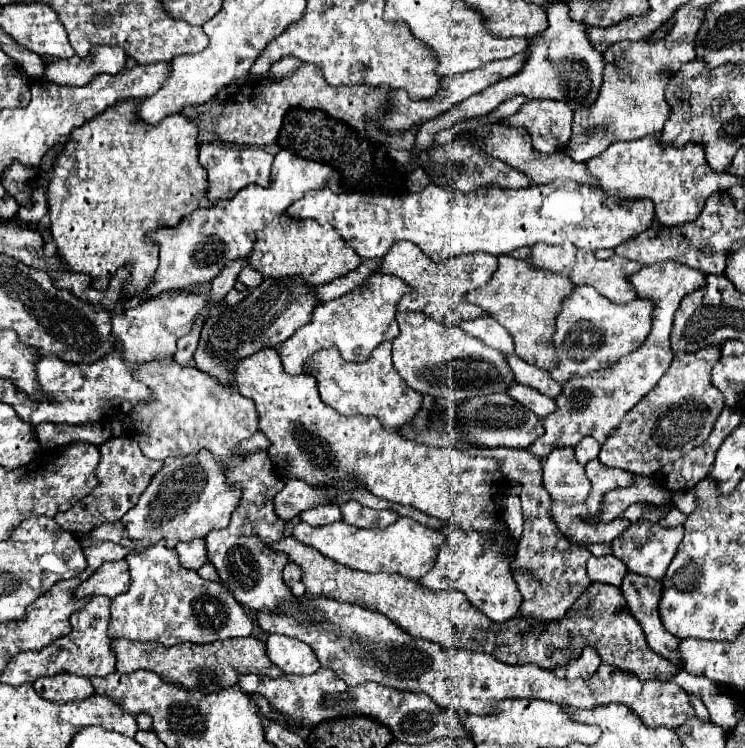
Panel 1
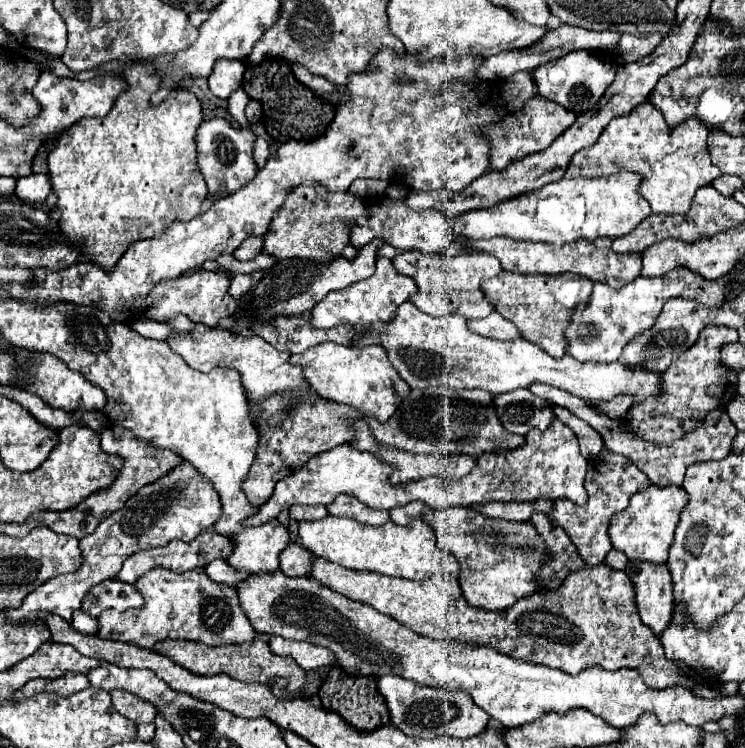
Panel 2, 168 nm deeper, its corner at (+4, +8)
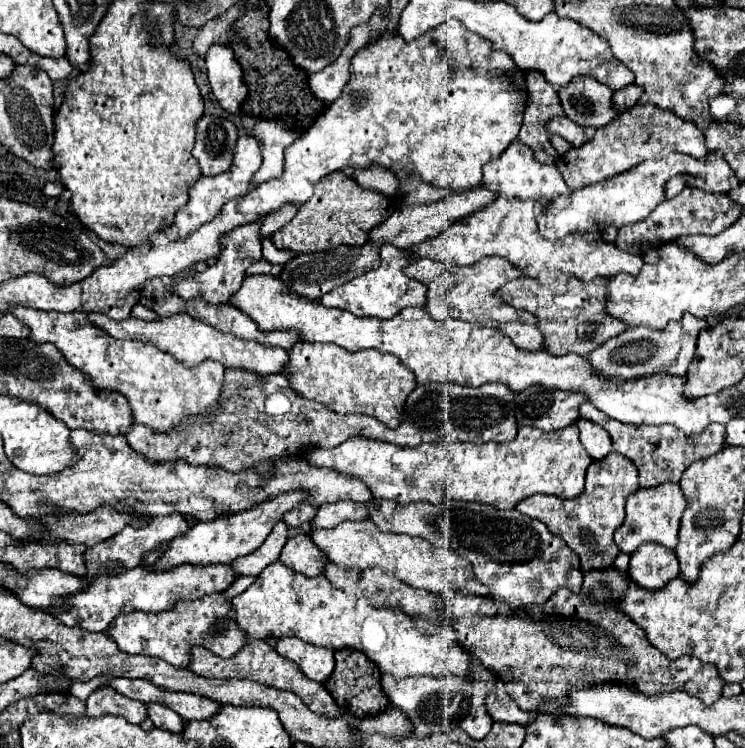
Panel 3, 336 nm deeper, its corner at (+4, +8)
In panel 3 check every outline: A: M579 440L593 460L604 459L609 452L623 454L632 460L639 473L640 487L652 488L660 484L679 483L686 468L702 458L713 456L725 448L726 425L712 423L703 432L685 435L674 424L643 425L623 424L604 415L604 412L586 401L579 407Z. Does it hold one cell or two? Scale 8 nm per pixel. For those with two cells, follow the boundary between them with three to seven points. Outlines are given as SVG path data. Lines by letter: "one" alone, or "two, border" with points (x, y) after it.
A: two, border (580, 417), (585, 417), (597, 423), (609, 435), (613, 450)

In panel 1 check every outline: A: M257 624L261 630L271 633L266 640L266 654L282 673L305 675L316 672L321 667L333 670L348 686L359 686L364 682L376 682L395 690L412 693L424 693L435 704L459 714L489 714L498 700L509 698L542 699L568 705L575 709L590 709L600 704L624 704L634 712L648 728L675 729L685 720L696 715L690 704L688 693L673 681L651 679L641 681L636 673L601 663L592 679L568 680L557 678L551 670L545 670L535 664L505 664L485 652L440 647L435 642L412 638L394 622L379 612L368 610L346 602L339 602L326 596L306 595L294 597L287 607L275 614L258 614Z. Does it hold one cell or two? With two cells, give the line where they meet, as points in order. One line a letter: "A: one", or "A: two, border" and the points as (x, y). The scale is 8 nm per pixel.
A: two, border (271, 633), (281, 633), (303, 641), (315, 654), (320, 667)

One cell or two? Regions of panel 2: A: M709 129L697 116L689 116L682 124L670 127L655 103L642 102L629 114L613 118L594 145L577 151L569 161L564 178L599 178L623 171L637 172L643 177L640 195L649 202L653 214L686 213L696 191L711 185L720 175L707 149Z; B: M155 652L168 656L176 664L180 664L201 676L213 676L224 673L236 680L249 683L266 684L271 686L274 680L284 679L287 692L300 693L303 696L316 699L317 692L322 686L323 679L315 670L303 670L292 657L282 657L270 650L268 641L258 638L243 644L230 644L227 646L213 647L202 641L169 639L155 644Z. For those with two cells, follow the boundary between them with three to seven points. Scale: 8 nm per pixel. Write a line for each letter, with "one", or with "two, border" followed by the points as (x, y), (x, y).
A: one
B: one

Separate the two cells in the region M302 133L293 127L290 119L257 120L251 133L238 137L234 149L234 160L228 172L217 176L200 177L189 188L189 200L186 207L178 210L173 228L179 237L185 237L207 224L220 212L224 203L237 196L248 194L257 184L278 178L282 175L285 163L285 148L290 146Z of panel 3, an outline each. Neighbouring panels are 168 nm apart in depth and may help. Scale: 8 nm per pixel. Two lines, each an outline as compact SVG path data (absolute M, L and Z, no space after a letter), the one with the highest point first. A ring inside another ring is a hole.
M290 119L257 120L251 135L260 143L263 162L254 174L251 189L257 184L282 175L285 163L285 148L290 146L302 133L293 127Z
M247 133L245 136L238 137L236 148L234 149L234 160L232 166L229 167L228 172L217 176L200 177L198 181L189 188L189 200L186 207L178 210L176 218L174 219L173 228L179 237L185 237L195 230L201 228L202 225L207 224L214 216L220 212L224 203L237 196L244 196L248 194L251 189L251 182L254 174L260 170L263 162L262 151L260 143L251 135Z

